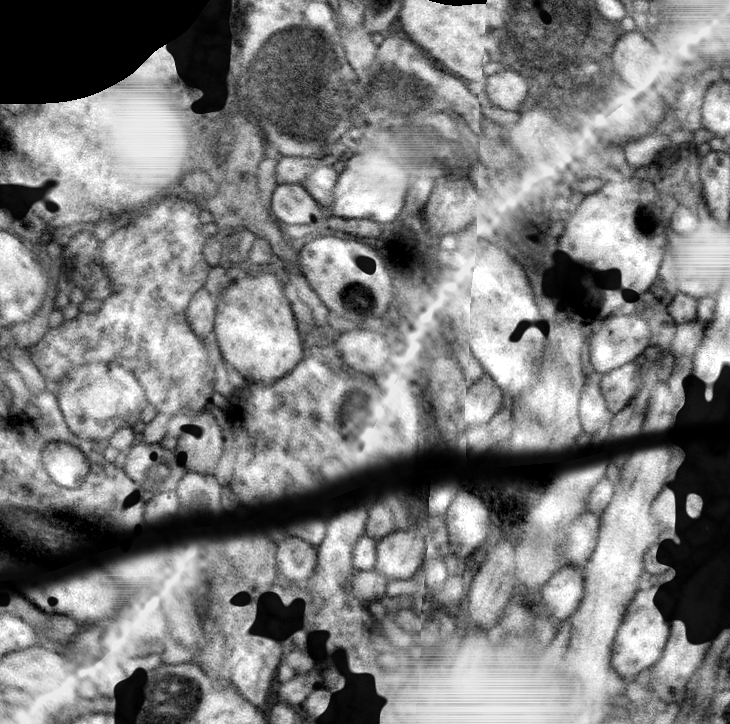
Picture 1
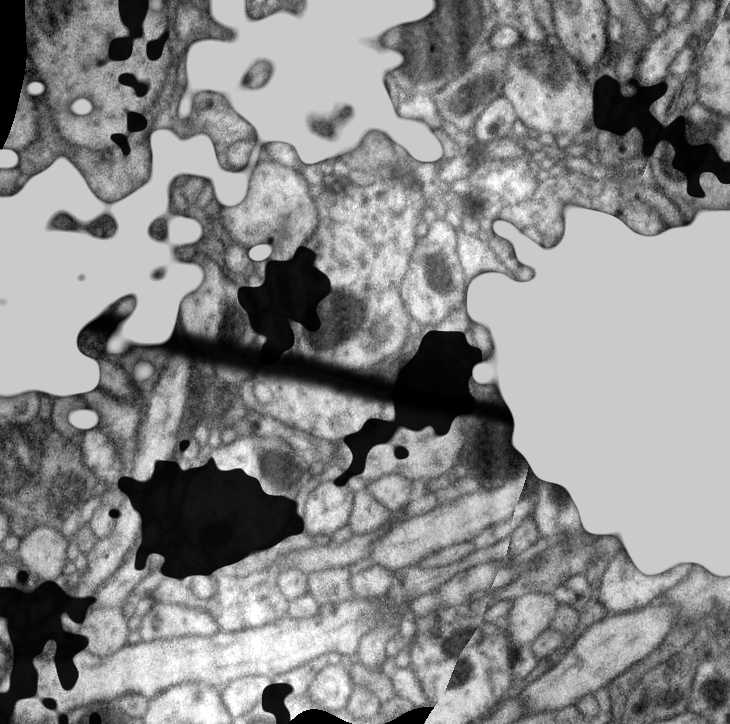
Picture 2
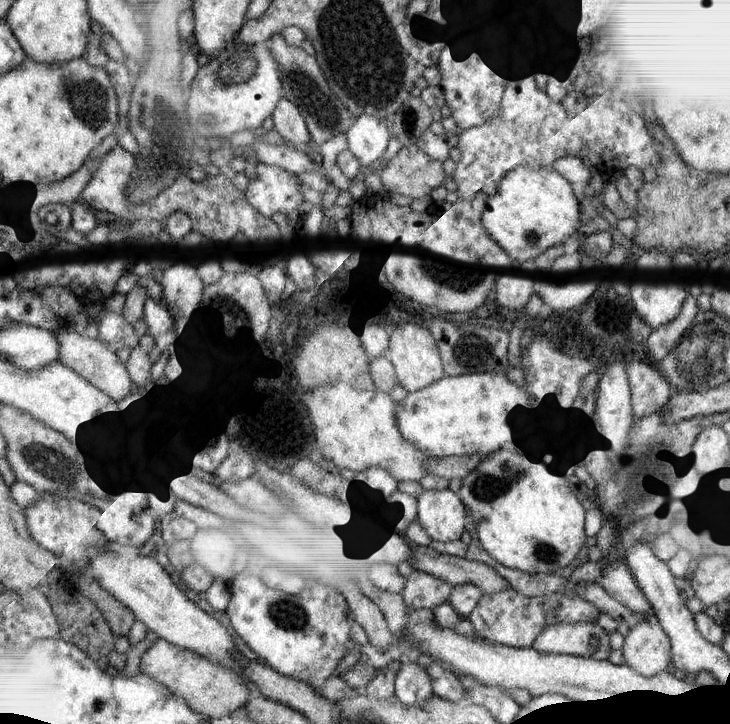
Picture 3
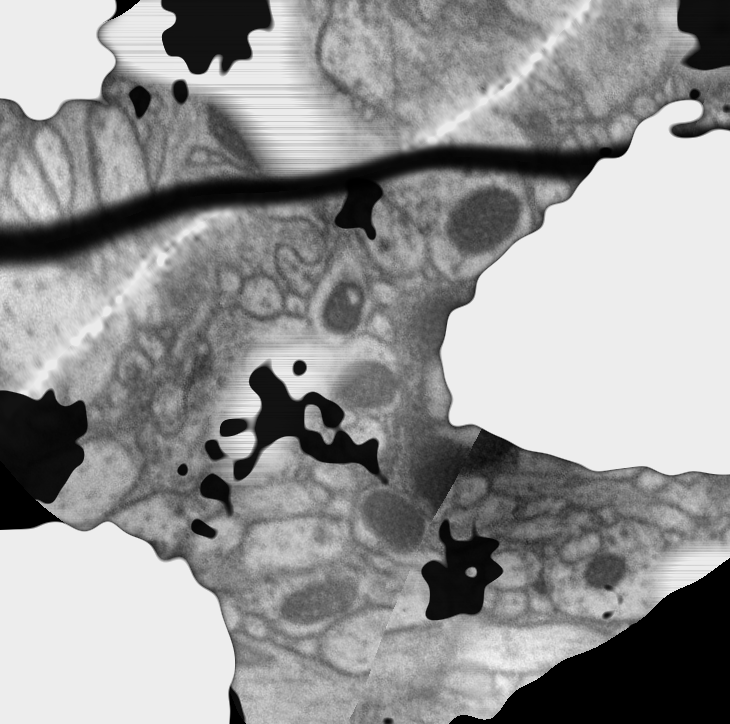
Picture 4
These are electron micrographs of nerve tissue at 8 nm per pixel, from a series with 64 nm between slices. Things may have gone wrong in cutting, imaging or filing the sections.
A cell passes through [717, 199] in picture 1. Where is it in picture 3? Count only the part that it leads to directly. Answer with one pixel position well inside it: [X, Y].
[587, 640]

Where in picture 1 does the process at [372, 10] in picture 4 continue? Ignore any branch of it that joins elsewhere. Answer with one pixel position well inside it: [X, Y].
[94, 401]

